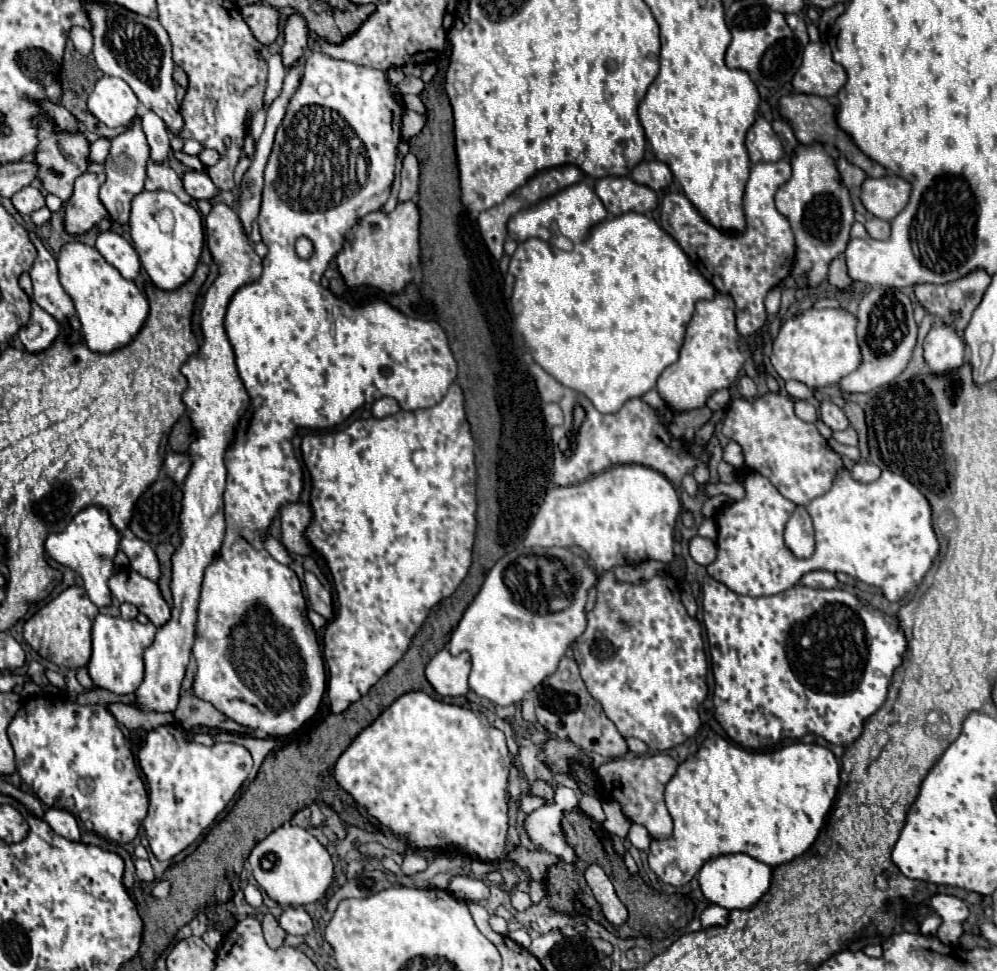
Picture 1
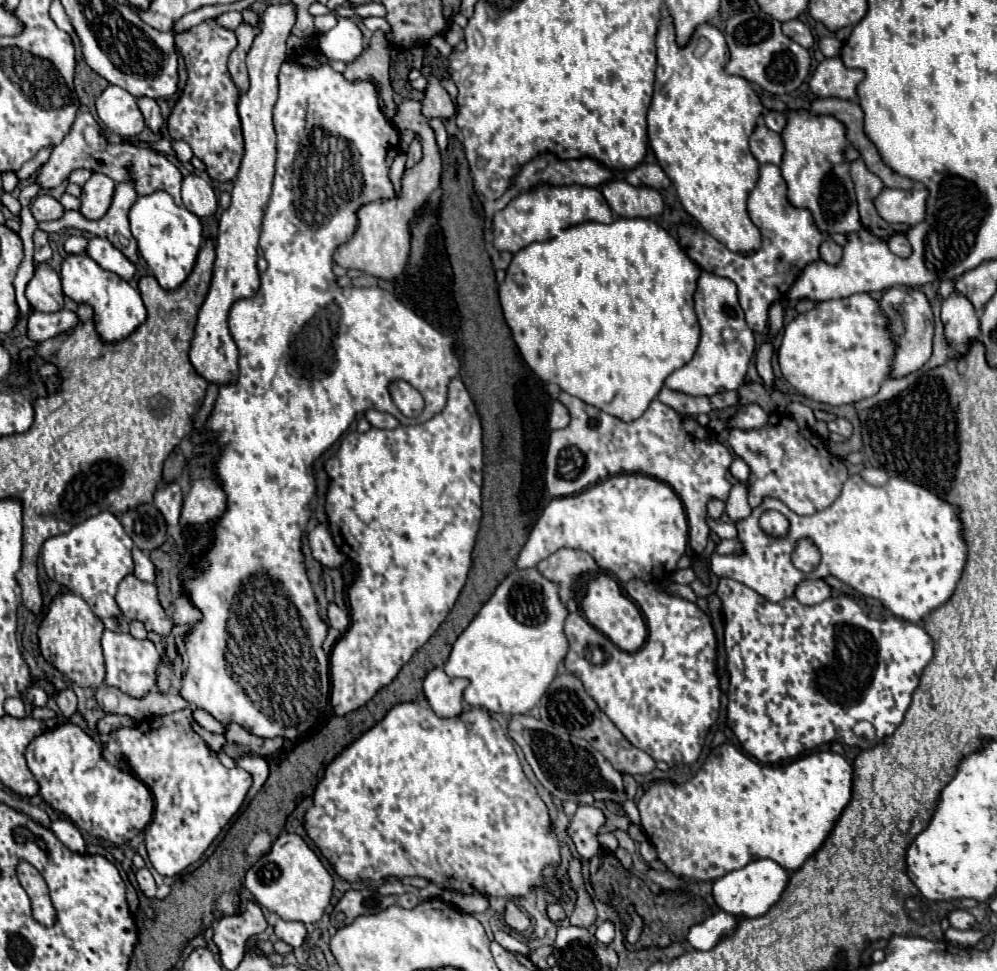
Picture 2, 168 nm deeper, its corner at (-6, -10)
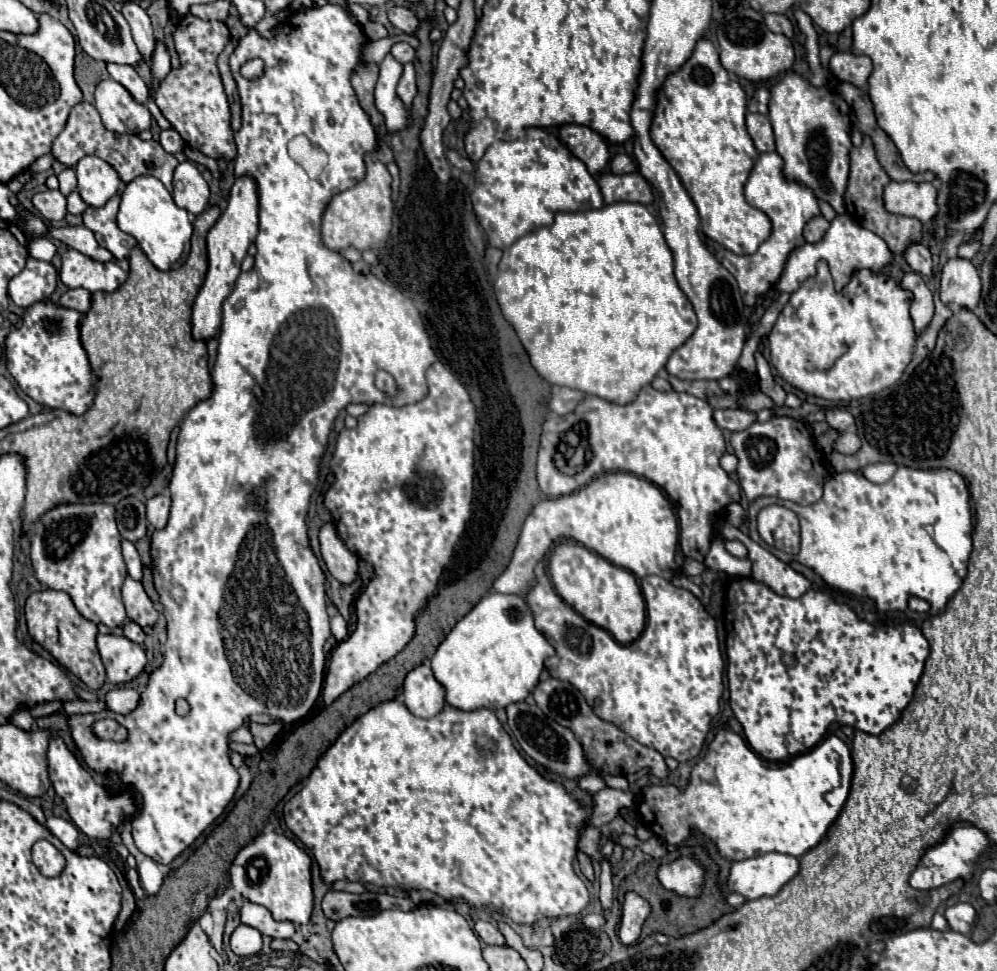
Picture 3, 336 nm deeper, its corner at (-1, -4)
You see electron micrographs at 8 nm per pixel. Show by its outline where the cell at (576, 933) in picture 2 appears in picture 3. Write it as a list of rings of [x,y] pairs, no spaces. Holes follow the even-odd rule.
[[[589,913],[581,918],[581,923],[585,928],[598,930],[605,923],[605,917],[601,914]]]

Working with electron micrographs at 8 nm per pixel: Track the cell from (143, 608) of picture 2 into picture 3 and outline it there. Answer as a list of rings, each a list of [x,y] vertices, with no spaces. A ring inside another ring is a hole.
[[[130,576],[124,580],[122,600],[126,606],[126,614],[132,622],[136,622],[140,626],[154,626],[158,622],[160,614],[156,612],[152,600],[146,596],[142,584],[132,580]]]

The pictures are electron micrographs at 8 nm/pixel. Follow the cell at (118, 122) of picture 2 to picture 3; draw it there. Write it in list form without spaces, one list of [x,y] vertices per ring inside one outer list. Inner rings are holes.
[[[102,80],[94,92],[94,106],[104,126],[118,134],[140,134],[150,128],[152,116],[144,104],[138,104],[130,92],[116,80]]]

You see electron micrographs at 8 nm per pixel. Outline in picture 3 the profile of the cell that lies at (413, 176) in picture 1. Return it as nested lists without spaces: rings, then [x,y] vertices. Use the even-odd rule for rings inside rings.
[[[412,62],[404,64],[404,72],[402,72],[400,82],[398,82],[398,96],[404,100],[406,106],[410,106],[412,98],[416,96],[416,78],[414,78]]]

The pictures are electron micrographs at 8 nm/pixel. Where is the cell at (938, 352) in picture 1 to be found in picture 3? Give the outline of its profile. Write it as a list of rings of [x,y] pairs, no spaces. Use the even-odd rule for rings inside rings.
[[[950,258],[942,270],[940,298],[946,304],[974,310],[980,302],[978,268],[968,258]]]

